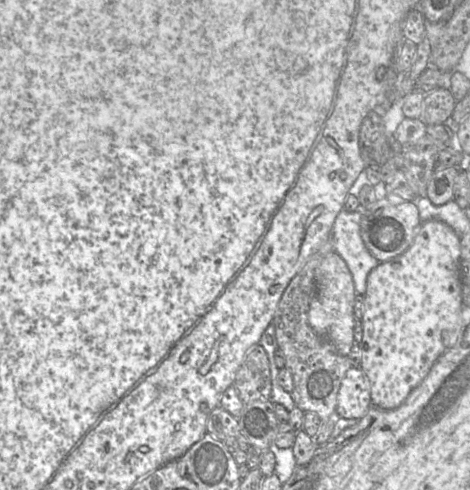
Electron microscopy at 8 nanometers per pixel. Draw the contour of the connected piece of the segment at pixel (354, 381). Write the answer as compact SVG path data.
M351 367L338 391L337 417L360 420L371 406L370 385L366 375L360 367Z

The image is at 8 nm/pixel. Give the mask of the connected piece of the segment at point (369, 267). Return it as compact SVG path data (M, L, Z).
M342 209L332 228L333 249L346 262L354 282L356 294L364 295L369 273L379 264L361 237L362 213Z

